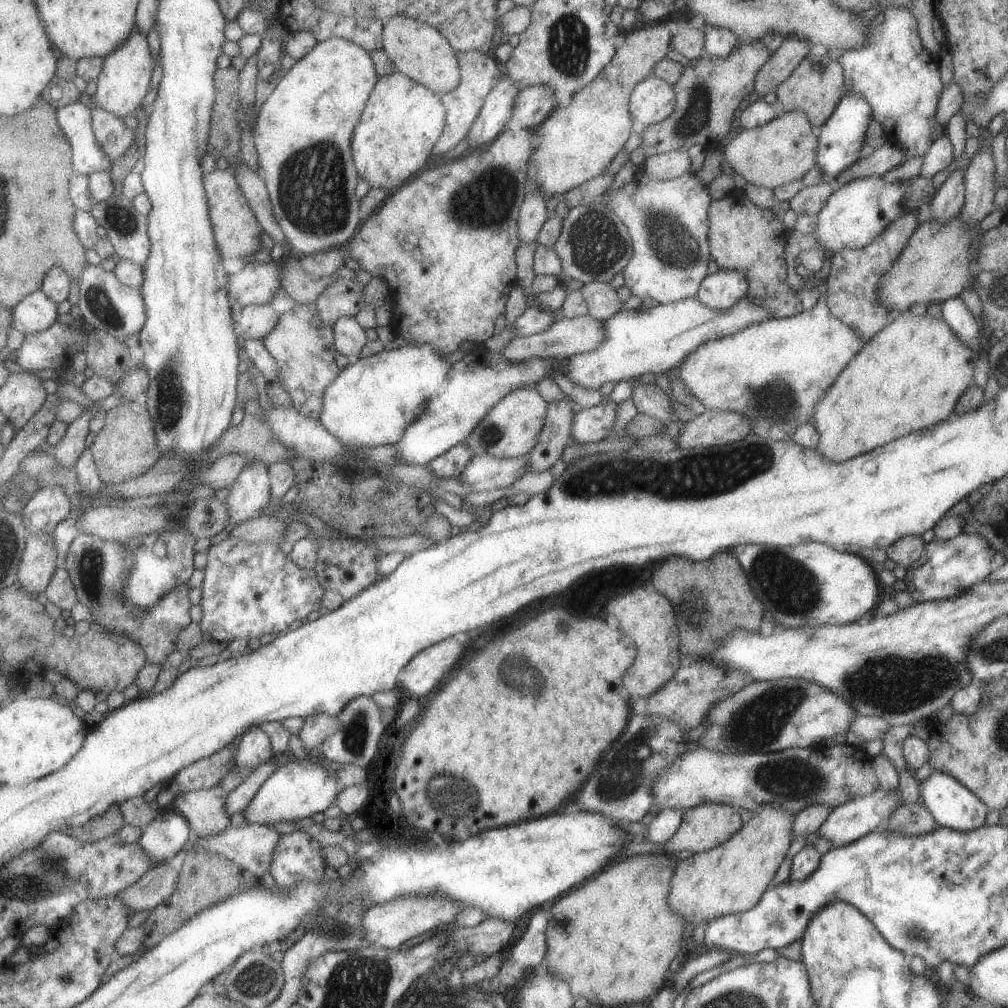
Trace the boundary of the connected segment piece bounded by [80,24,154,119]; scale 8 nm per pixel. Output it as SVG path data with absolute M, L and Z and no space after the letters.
M133 24L133 28L127 34L125 42L103 58L103 66L101 66L101 72L99 72L96 79L97 88L95 88L95 94L92 96L83 94L80 102L88 105L90 101L91 104L115 114L119 119L133 115L135 110L141 108L141 100L143 100L147 89L150 88L149 82L151 82L153 69L153 58L151 58L151 52L149 52L147 34L143 34Z

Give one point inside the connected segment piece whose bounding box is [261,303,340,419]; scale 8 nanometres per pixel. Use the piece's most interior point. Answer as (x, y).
(302, 346)

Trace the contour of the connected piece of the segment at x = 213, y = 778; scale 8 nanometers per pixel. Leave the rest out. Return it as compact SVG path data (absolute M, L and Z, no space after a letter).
M228 745L207 758L201 758L185 766L173 779L178 789L187 792L187 790L207 789L219 785L219 781L232 766L229 764L232 751L234 747Z

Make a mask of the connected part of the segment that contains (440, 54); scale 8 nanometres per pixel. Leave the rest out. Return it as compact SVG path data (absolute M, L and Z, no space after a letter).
M396 15L382 26L382 50L401 75L440 96L459 84L459 66L448 41L435 28L404 15Z

